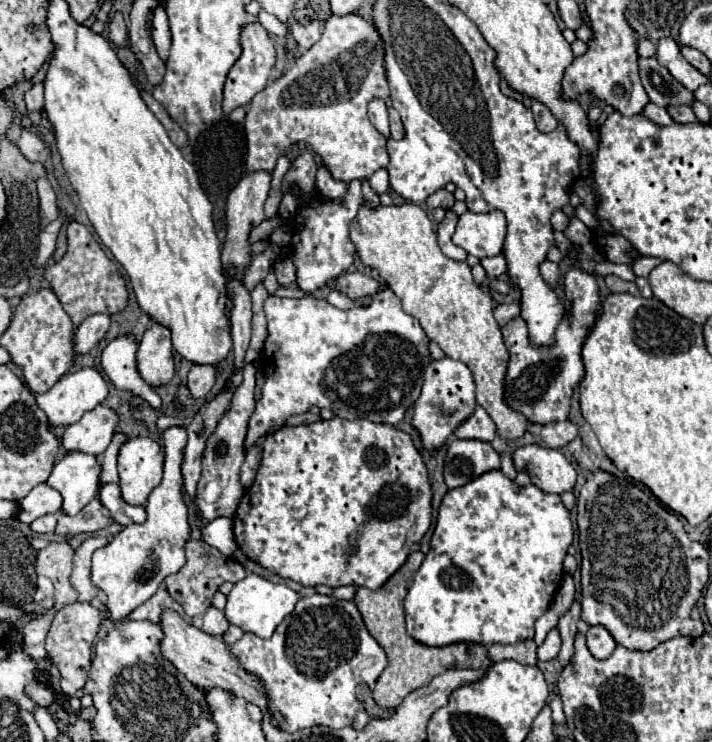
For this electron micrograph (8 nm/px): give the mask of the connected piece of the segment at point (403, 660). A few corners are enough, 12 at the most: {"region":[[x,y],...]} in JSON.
{"region":[[406,564],[378,590],[358,588],[368,632],[388,656],[374,700],[396,708],[450,668],[490,668],[488,650],[428,648],[406,634]]}

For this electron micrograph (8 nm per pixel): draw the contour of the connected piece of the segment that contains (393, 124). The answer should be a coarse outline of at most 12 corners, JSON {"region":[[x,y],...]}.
{"region":[[390,108],[390,130],[394,140],[404,136],[400,114]]}

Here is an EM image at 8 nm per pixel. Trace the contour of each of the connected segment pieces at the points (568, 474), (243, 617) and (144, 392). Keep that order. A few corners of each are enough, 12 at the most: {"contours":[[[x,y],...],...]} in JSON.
{"contours":[[[538,444],[512,452],[544,492],[562,494],[576,484],[576,470],[560,450]],[[258,574],[226,596],[230,624],[270,638],[300,594]],[[132,332],[102,350],[102,370],[116,390],[130,390],[152,408],[160,396],[138,374]]]}

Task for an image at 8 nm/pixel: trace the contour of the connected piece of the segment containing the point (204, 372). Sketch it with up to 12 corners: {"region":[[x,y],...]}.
{"region":[[194,364],[188,388],[194,398],[206,398],[216,382],[212,364]]}

